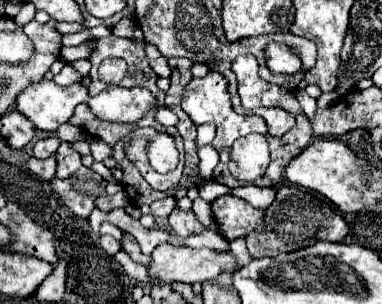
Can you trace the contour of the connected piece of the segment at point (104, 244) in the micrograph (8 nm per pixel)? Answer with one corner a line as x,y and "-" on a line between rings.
103,235
100,238
100,245
108,256
114,256
120,250
119,242
111,235

